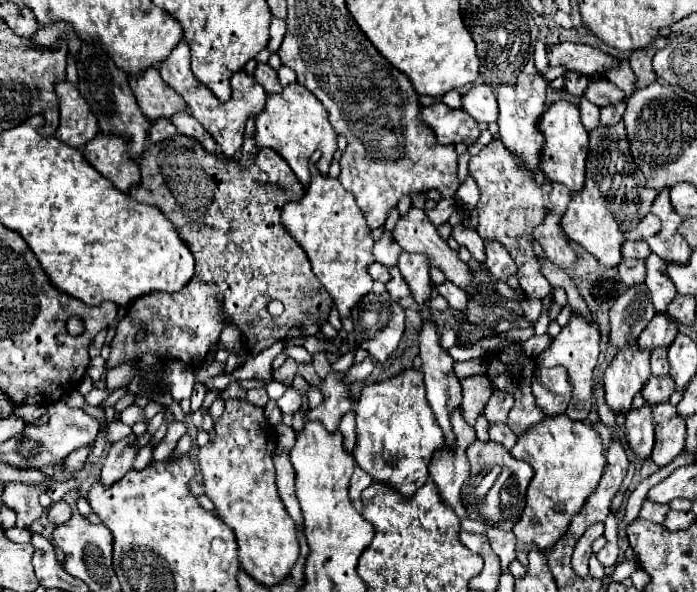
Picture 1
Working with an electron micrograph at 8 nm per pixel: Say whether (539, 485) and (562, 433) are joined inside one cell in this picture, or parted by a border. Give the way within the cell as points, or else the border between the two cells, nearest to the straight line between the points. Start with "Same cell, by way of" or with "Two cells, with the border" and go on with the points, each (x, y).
Same cell, by way of (540, 465), (550, 454)

